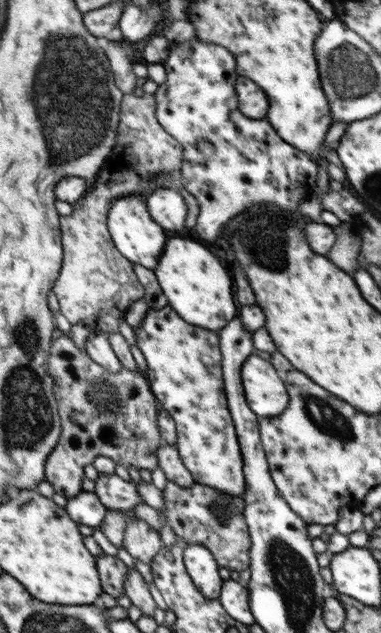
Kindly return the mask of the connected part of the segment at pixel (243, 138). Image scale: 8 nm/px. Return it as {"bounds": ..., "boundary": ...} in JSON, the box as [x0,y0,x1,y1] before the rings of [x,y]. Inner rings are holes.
{"bounds":[154,37,319,241],"boundary":[[[197,37],[184,43],[170,43],[168,59],[163,67],[167,74],[166,82],[160,84],[154,93],[156,120],[183,147],[182,165],[177,176],[180,176],[186,192],[198,201],[196,231],[202,239],[214,241],[222,233],[226,222],[244,213],[248,207],[266,203],[293,211],[314,193],[319,172],[318,161],[286,143],[266,119],[248,119],[240,113],[234,89],[236,78],[239,77],[236,59],[226,47],[204,43]],[[200,140],[208,140],[213,145],[210,156],[197,150],[196,143]]]}

